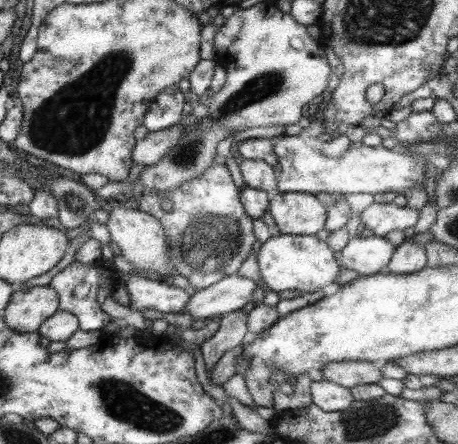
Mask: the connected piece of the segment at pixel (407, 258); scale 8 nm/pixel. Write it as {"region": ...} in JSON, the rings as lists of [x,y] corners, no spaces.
{"region":[[[404,241],[392,255],[387,271],[395,275],[414,274],[427,267],[425,244]]]}

